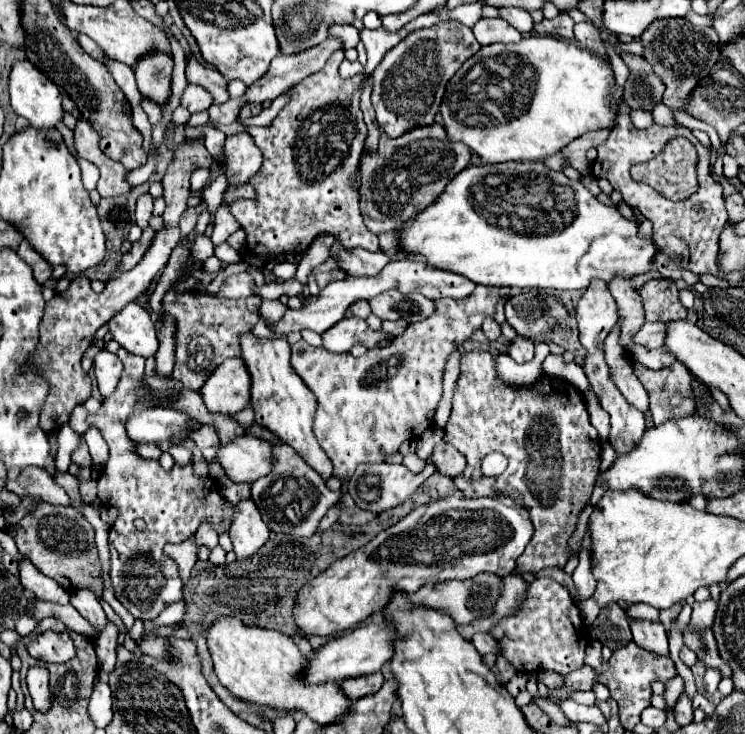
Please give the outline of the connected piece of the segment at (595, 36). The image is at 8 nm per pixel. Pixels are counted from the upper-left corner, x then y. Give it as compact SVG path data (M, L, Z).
M576 23L576 41L598 55L606 55L598 30L590 23Z

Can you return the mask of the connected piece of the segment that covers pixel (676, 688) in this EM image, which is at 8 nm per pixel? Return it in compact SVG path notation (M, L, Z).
M680 675L672 677L670 681L666 681L666 691L664 691L666 707L664 707L664 711L672 711L672 707L676 705L676 699L680 697L682 691L684 691L684 679Z

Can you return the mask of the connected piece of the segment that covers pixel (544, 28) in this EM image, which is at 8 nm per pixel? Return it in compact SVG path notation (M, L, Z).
M560 13L554 19L542 19L540 23L534 23L534 31L540 35L552 35L574 41L574 25L575 22L568 13Z

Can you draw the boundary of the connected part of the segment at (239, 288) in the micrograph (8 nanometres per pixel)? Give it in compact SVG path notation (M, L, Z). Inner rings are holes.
M238 273L238 275L230 275L230 283L222 283L220 291L216 293L216 297L250 297L252 295L252 287L254 287L254 281L252 281L252 275L250 273Z

